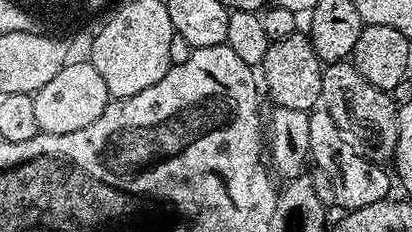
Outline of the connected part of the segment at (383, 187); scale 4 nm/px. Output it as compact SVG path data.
M315 108L309 111L310 119L308 120L308 148L310 149L309 161L320 172L324 172L324 176L328 176L329 197L334 197L334 202L338 206L342 206L343 211L355 210L356 208L364 208L364 204L376 204L382 198L390 198L390 182L392 186L392 178L389 173L385 174L383 167L372 159L364 157L358 153L357 149L348 141L347 135L336 124L336 120L332 120L332 116L325 108Z

